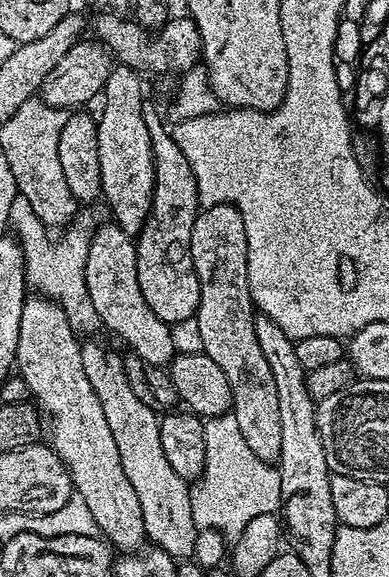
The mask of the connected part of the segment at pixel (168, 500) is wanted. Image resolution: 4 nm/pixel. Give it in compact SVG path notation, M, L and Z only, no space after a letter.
M95 340L84 341L81 345L81 364L85 369L85 376L93 392L97 392L97 400L101 400L101 408L105 412L105 420L113 432L113 440L117 443L117 452L121 455L121 468L125 468L125 476L129 476L129 484L133 484L133 492L137 492L137 501L141 504L141 516L145 524L147 538L158 549L163 550L173 559L194 559L194 541L197 540L199 530L193 520L191 507L191 486L169 464L165 452L161 449L159 418L156 411L148 408L143 401L137 398L133 388L129 388L129 376L125 376L123 364L124 355L103 346Z

